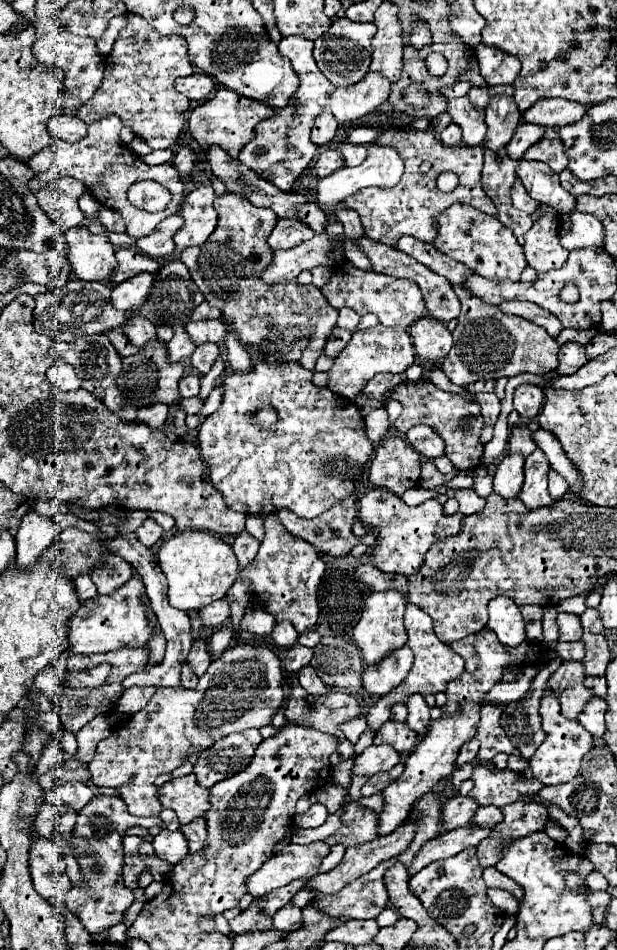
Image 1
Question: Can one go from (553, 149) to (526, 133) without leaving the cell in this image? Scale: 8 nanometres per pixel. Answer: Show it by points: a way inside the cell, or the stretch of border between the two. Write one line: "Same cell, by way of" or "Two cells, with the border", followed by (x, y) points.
Two cells, with the border (522, 159), (523, 154), (535, 142), (539, 142), (543, 138), (546, 127)

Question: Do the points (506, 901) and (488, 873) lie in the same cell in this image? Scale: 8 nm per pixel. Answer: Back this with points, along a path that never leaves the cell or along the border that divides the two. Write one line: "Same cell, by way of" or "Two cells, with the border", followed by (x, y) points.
Two cells, with the border (488, 887), (508, 890), (509, 892), (511, 892), (511, 894), (513, 894), (513, 896), (515, 896), (515, 898), (517, 898), (518, 901), (520, 901)

